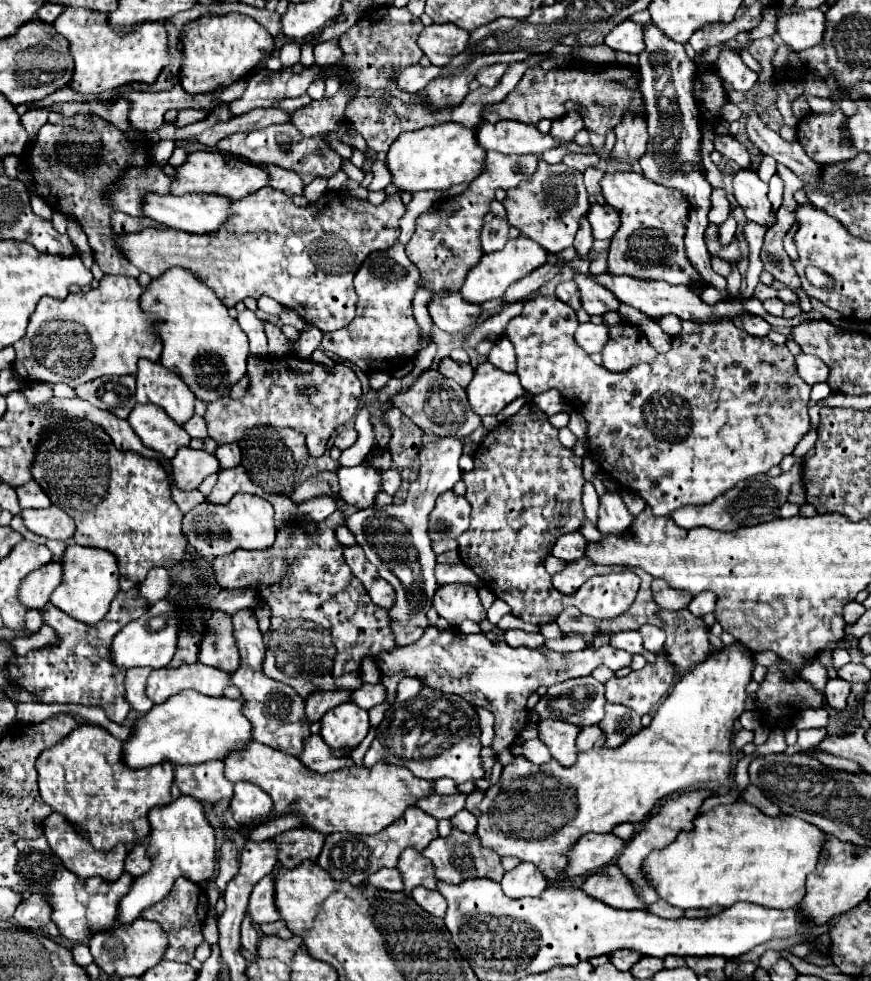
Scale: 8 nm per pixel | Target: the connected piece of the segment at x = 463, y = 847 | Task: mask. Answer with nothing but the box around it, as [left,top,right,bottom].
[422,829,504,885]

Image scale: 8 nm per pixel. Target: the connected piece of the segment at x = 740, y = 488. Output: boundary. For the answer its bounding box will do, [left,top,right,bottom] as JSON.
[670,463,802,531]

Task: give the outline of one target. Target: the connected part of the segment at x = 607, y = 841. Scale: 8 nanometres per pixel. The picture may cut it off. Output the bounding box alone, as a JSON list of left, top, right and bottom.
[564,833,624,879]

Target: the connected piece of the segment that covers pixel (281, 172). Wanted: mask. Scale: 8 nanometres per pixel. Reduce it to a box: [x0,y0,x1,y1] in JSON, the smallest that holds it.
[266,165,304,197]

